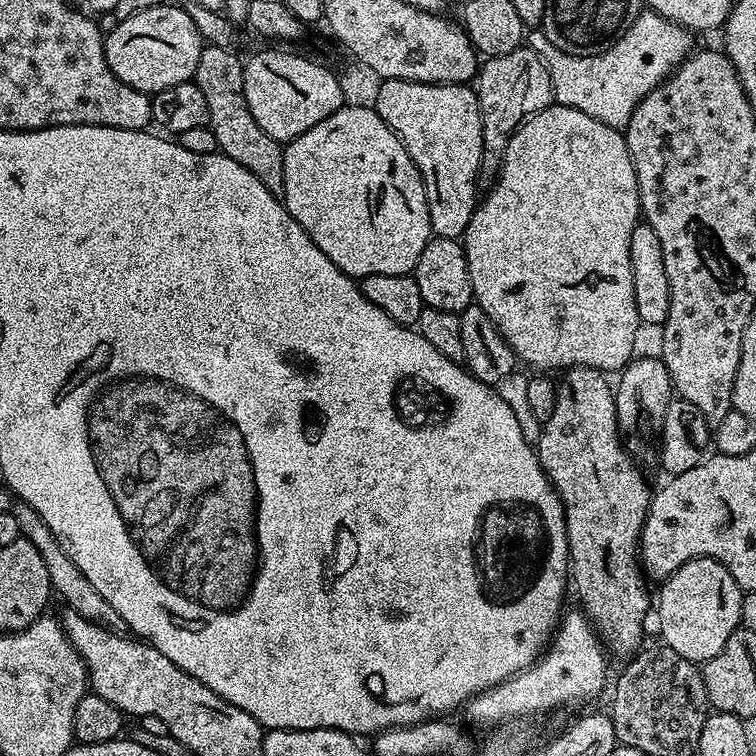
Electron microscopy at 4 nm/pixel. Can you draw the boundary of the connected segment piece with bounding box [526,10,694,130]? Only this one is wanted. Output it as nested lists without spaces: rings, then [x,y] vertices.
[[[644,10],[615,44],[597,56],[566,54],[545,40],[540,30],[533,31],[526,44],[543,57],[553,80],[555,103],[582,110],[582,114],[590,114],[590,118],[598,118],[606,126],[624,130],[642,98],[688,59],[694,48],[692,40],[693,33],[688,29],[662,18],[657,12]]]

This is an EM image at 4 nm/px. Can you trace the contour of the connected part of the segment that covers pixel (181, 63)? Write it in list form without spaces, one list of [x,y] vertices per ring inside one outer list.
[[[161,2],[150,10],[142,10],[142,14],[134,14],[120,21],[120,24],[114,26],[114,30],[104,37],[104,53],[110,70],[114,70],[116,77],[126,82],[126,86],[134,86],[134,90],[149,94],[161,92],[170,86],[189,83],[195,77],[201,47],[200,35],[187,7],[175,8],[168,2]]]

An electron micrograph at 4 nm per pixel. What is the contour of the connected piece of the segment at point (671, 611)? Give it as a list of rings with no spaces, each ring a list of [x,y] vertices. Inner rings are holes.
[[[709,556],[694,558],[683,564],[674,574],[659,585],[660,588],[660,636],[674,654],[693,662],[714,658],[726,638],[741,627],[740,611],[744,592],[738,582],[726,570],[724,564]]]

